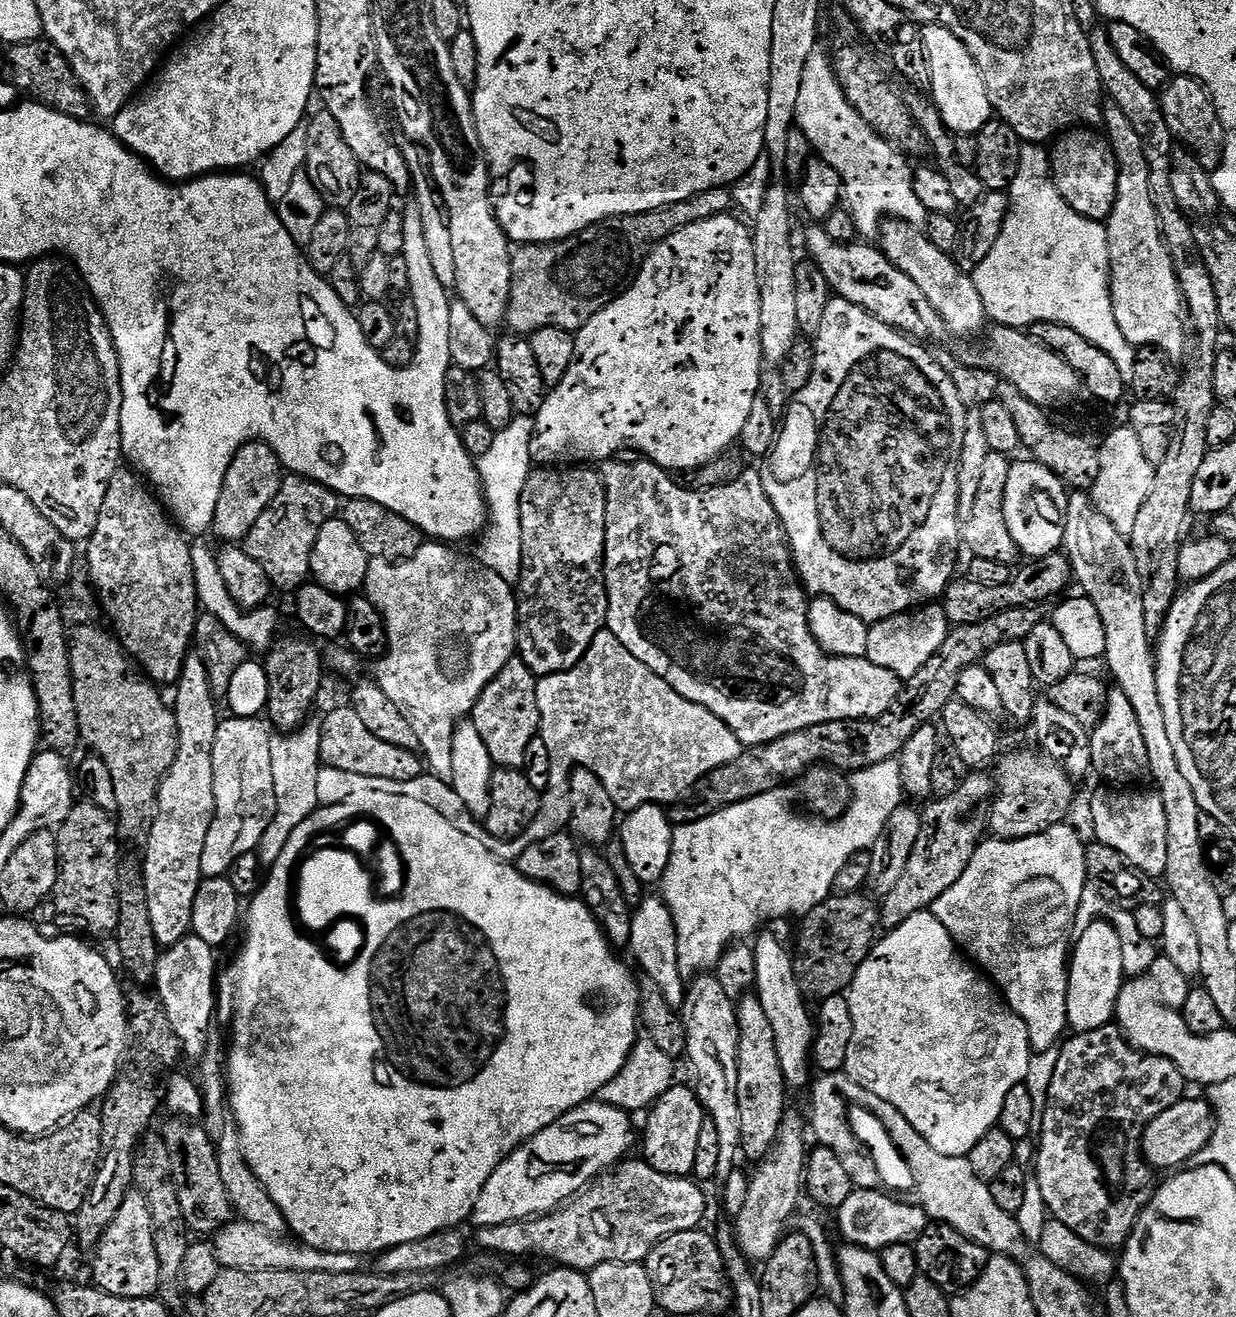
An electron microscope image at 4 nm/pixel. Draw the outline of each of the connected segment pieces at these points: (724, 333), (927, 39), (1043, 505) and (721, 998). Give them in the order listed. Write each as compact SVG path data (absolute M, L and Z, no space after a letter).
M735 215L706 218L706 222L694 222L694 226L686 226L670 238L666 238L648 259L639 265L640 273L636 281L629 283L624 291L611 300L606 307L586 326L575 333L576 345L570 370L566 370L566 378L558 382L544 397L542 410L534 418L536 429L530 442L530 454L536 466L588 466L592 460L607 462L615 457L618 450L630 447L639 452L665 470L691 470L700 468L713 460L718 454L729 451L739 441L742 428L753 409L754 400L760 395L759 378L766 361L762 354L760 327L762 326L762 310L758 298L758 270L754 266L754 246L749 225L735 220Z
M929 24L923 29L924 52L928 55L928 75L930 77L930 98L942 114L946 126L953 134L971 136L982 131L993 119L992 103L986 90L986 82L966 46L950 30L937 24Z
M1023 458L1011 465L1006 478L1004 513L1006 526L1025 557L1035 558L1061 551L1069 489L1046 466Z
M701 973L689 983L680 1013L687 1027L685 1055L687 1060L690 1060L696 1076L694 1081L696 1096L702 1102L707 1117L716 1125L721 1141L715 1181L723 1185L737 1165L736 1158L737 1156L739 1158L741 1151L742 1122L739 1121L736 1062L740 1027L737 1022L735 1001L726 994L713 973Z

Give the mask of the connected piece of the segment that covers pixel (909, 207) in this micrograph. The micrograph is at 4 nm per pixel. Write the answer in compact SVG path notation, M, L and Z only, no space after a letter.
M814 51L806 61L795 114L797 129L807 138L817 157L838 171L848 211L854 218L857 233L861 237L875 237L885 218L905 220L907 224L917 226L927 221L930 214L914 192L914 168L913 165L908 165L911 164L909 157L883 140L863 120L858 110L850 106L834 74L832 57L827 51Z

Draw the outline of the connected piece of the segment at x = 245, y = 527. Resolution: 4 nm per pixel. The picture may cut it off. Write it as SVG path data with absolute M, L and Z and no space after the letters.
M253 442L243 444L238 450L238 454L232 459L230 470L226 470L226 478L222 482L222 490L218 494L218 506L214 510L214 522L212 532L220 542L243 542L250 534L254 522L262 518L262 514L267 508L272 507L274 498L280 492L280 482L282 479L282 465L274 454L274 450L268 444Z

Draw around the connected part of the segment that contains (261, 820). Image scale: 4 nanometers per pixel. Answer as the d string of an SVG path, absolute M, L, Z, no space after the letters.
M251 716L221 719L218 734L214 734L216 813L210 834L206 834L206 850L202 850L205 877L228 876L238 858L260 847L262 834L266 834L266 826L270 826L272 815L276 813L274 770L270 766L271 741L269 725L263 719Z

